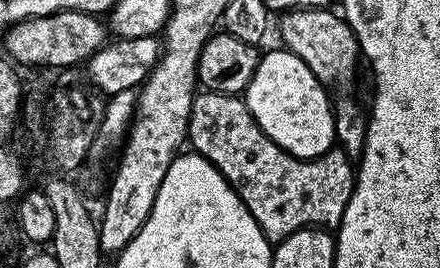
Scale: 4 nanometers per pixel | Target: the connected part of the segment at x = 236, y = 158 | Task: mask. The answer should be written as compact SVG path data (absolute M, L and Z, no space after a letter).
M202 92L191 104L188 129L189 145L203 154L230 182L250 215L258 221L262 233L277 244L292 232L307 228L337 228L342 224L344 208L354 191L355 167L340 148L331 148L321 158L293 158L258 127L241 97L217 92Z

